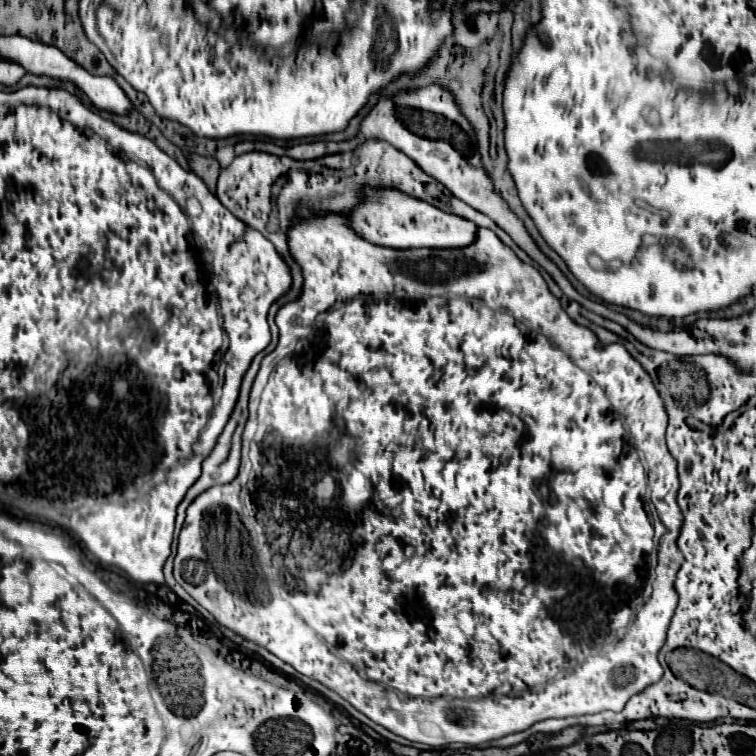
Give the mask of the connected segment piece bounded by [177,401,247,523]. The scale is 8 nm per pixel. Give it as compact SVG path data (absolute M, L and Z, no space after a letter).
M237 401L223 433L217 439L217 445L213 447L211 455L203 461L201 477L193 483L193 487L189 487L185 499L177 507L177 523L183 523L185 509L199 493L217 483L229 483L237 477L241 455L241 433L245 421L247 421L247 401Z

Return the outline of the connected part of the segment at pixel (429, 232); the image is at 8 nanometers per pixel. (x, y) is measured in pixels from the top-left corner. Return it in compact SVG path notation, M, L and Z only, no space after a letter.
M363 185L359 187L359 203L351 209L341 213L347 219L347 225L359 235L365 237L371 243L383 245L383 247L393 247L393 249L413 249L413 247L433 247L433 249L459 249L459 247L469 247L477 239L477 225L465 217L459 217L455 213L439 211L435 205L425 203L423 199L417 199L413 195L407 195L401 189L395 187L369 187Z

